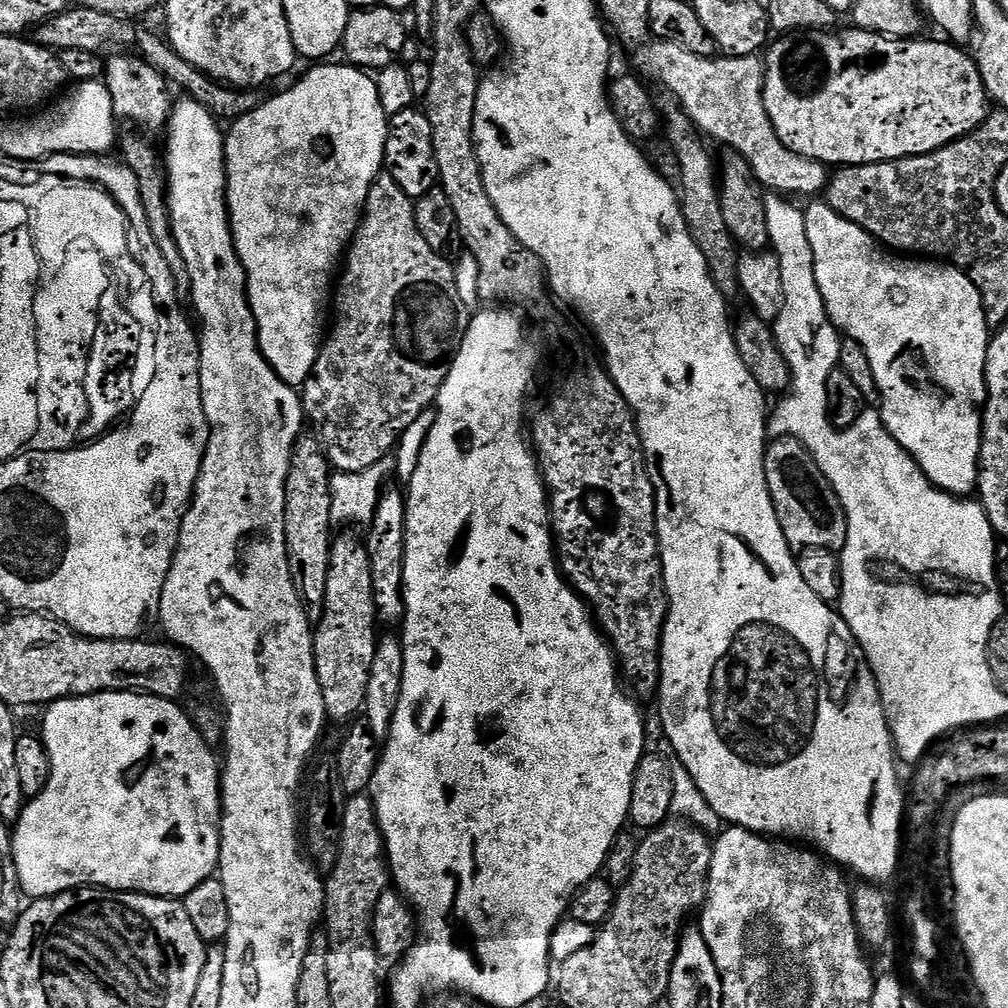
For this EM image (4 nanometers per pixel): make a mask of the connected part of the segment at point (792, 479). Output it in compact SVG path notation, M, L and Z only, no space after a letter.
M789 436L773 439L764 450L764 465L770 498L788 545L797 553L806 550L840 553L848 541L848 519L838 494L806 446Z

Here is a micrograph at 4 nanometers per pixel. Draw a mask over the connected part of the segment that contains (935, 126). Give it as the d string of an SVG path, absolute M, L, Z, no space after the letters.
M855 26L849 27L849 29L849 32L844 32L841 36L835 36L837 33L832 30L784 34L771 41L770 47L767 49L768 56L763 57L766 112L770 114L770 122L778 134L778 138L782 138L782 142L787 148L794 150L794 154L816 160L825 166L884 164L888 160L901 160L907 156L930 154L934 150L946 147L947 144L953 144L955 140L969 136L988 117L990 111L988 91L982 82L975 57L969 51L964 52L966 50L963 47L943 39L940 41L924 40L925 38L893 38L880 36L876 32L863 32L861 28Z

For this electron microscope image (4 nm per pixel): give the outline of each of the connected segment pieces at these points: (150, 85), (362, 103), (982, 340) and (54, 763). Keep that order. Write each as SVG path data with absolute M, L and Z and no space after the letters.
M109 55L104 65L102 84L117 121L128 121L148 134L163 133L167 129L168 120L172 117L173 89L167 78L158 74L158 70L154 70L154 66L147 64L139 55Z
M320 62L309 67L312 69L293 88L278 93L273 100L265 99L253 112L246 114L241 120L235 121L229 127L232 129L227 129L224 141L224 164L228 168L228 218L232 222L232 237L236 243L244 273L248 276L248 304L256 319L256 337L260 339L260 353L266 358L268 365L287 384L293 386L307 384L308 375L316 365L322 343L320 327L324 324L324 307L327 304L329 307L330 293L334 288L334 277L341 267L342 257L352 243L352 237L355 236L356 230L360 226L360 218L364 215L364 203L370 194L370 186L376 181L376 177L381 175L384 168L384 151L388 137L390 116L384 112L382 102L379 101L375 79L367 71L347 62L332 63Z
M826 202L812 204L803 209L806 230L810 238L810 250L814 250L814 274L818 278L820 293L828 311L828 319L847 339L858 342L862 350L866 350L866 358L870 358L870 370L874 370L876 387L880 393L880 420L883 431L889 432L906 451L914 458L914 462L926 474L926 478L935 488L949 492L951 496L968 498L977 491L980 478L980 447L984 437L984 418L982 409L988 398L988 383L986 382L986 354L990 329L986 322L986 314L982 306L982 298L970 282L970 278L962 270L947 262L933 262L928 258L897 258L889 254L862 226L842 218Z
M99 692L93 696L69 696L66 700L56 700L47 705L44 716L44 732L42 739L46 750L50 754L50 782L46 782L46 790L42 794L31 797L24 805L24 811L21 812L19 820L15 821L12 835L13 858L17 866L17 878L20 882L20 891L28 898L43 898L46 896L56 896L60 892L70 892L77 888L85 886L95 886L97 888L107 888L117 892L143 892L145 896L166 896L169 898L186 897L196 886L207 880L213 879L214 873L220 867L220 817L222 809L220 806L220 778L222 775L221 765L218 763L218 756L212 753L213 745L205 740L198 729L192 725L192 720L188 713L176 700L163 700L160 696L147 696L145 692Z

